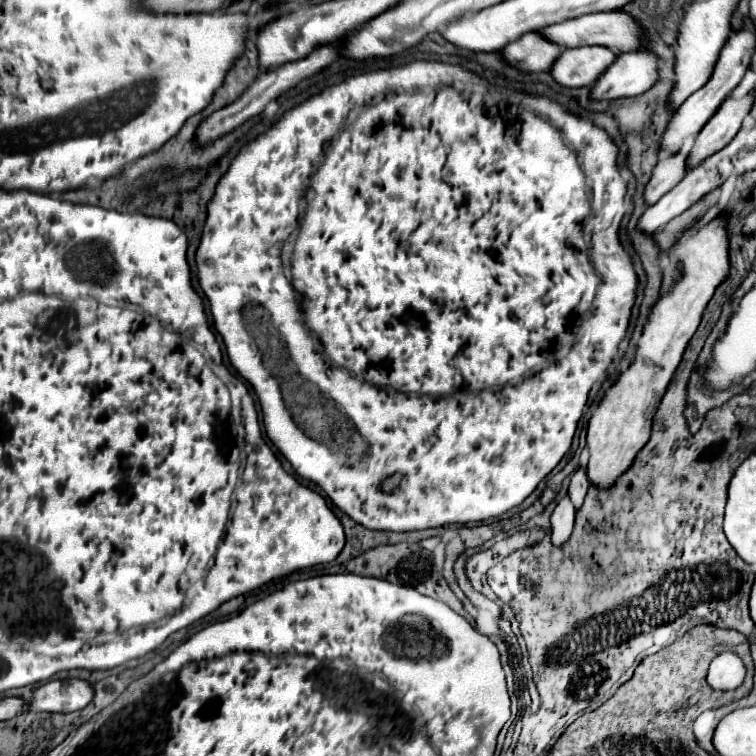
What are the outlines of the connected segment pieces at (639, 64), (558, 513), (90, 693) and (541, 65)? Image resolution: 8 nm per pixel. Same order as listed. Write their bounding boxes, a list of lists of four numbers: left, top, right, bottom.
[[590,49,658,101],[552,495,574,545],[28,679,94,713],[500,31,562,73]]

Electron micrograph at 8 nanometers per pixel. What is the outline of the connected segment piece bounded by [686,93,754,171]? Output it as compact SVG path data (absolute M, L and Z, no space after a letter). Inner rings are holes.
M748 93L742 99L728 99L726 103L720 105L718 113L704 125L704 129L696 137L696 143L688 153L686 171L692 171L704 159L724 149L724 145L728 145L732 137L736 137L744 117L750 113L752 101L754 101L754 93Z

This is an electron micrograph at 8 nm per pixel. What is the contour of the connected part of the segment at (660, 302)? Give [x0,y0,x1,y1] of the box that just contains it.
[588,213,728,489]

